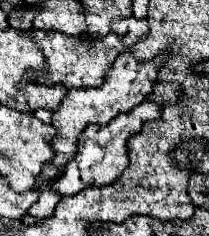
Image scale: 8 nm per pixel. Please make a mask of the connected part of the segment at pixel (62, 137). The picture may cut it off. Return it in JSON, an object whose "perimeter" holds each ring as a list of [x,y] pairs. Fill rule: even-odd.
{"perimeter":[[[129,52],[119,54],[107,76],[103,78],[103,84],[97,88],[75,88],[75,92],[67,92],[67,96],[61,100],[59,110],[53,114],[53,126],[59,132],[55,136],[55,150],[59,156],[55,156],[55,164],[63,164],[63,160],[73,160],[77,152],[77,140],[79,134],[90,124],[107,124],[113,120],[117,114],[131,112],[137,104],[141,104],[151,92],[153,92],[153,82],[155,76],[161,68],[161,60],[151,60],[151,62],[135,62]]]}

